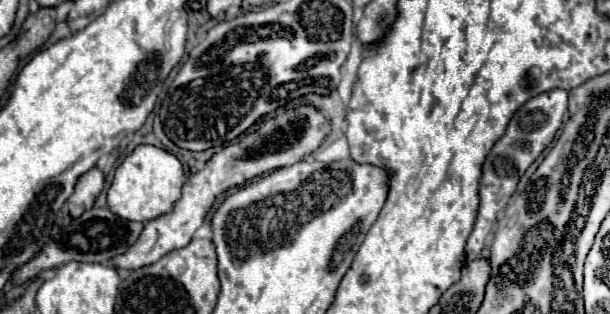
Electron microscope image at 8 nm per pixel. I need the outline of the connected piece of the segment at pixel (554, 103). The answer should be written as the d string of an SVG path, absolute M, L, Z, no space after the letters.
M554 89L554 91L542 93L534 99L530 99L528 103L524 103L510 119L506 133L502 135L500 141L496 141L496 145L492 147L490 155L484 161L484 169L482 169L484 173L480 179L480 209L478 209L474 229L472 229L468 243L466 243L466 259L468 261L474 261L480 257L480 251L484 249L486 237L492 231L492 225L496 221L498 211L502 211L506 207L506 203L510 201L524 171L552 143L552 139L556 137L556 131L560 129L560 125L564 121L566 109L568 109L568 91Z

